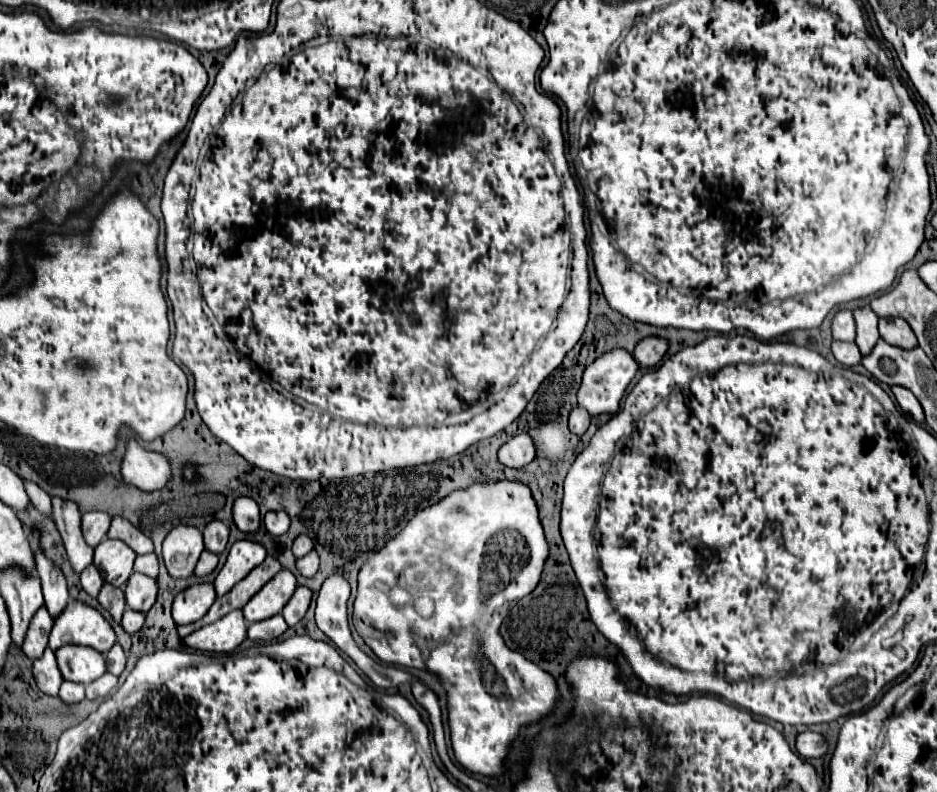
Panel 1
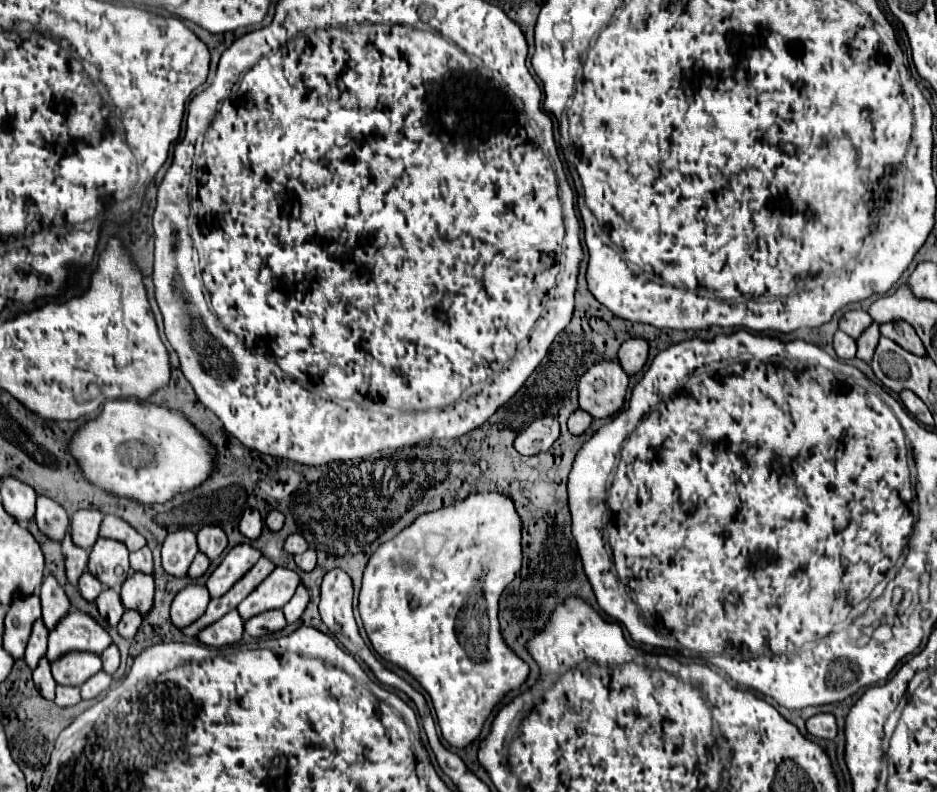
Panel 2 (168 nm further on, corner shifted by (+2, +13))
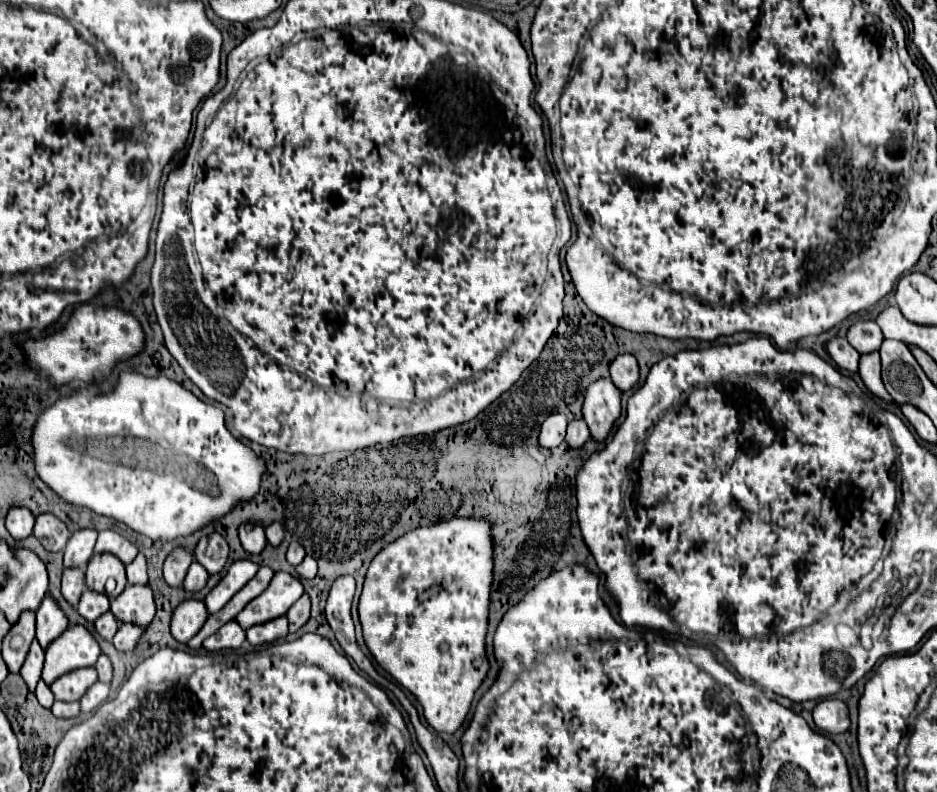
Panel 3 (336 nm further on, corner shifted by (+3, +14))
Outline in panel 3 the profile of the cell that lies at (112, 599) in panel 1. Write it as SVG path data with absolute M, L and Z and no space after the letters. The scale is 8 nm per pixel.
M108 611L108 613L104 613L104 617L100 617L96 623L94 623L94 627L96 627L96 631L98 631L98 635L102 637L102 639L106 639L106 641L112 641L112 637L116 635L116 631L118 631L118 621L112 617L112 613Z

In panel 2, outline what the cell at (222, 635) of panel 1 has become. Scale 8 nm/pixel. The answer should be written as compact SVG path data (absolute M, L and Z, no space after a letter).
M231 610L225 614L219 622L213 622L211 626L205 626L197 638L205 646L225 646L225 644L235 644L243 636L243 620L239 618L237 610Z

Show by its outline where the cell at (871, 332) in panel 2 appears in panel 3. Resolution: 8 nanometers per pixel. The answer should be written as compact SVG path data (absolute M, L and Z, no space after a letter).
M870 353L868 357L860 357L860 369L858 369L864 385L868 387L870 393L874 393L876 397L884 399L886 403L896 403L892 401L890 393L886 391L882 377L880 377L880 355L878 353Z

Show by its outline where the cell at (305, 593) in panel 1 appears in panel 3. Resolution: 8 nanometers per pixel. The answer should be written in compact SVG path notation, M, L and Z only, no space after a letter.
M304 593L286 613L288 621L290 621L290 633L296 633L300 627L304 627L310 619L310 597Z

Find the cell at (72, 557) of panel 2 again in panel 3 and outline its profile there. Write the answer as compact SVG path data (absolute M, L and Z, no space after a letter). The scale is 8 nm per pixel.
M64 569L64 575L62 575L62 597L72 605L76 607L78 601L80 601L80 595L86 591L86 585L84 585L84 573L78 571L78 569Z

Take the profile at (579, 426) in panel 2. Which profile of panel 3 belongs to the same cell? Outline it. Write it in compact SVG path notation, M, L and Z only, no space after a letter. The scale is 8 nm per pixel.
M572 421L570 425L568 425L568 431L566 431L566 443L568 443L568 447L572 447L572 449L578 449L578 447L582 447L586 441L590 439L590 429L588 429L588 425L584 423L584 421Z

